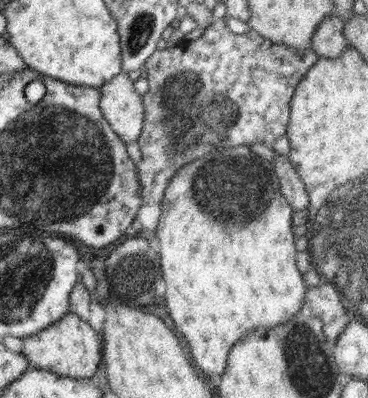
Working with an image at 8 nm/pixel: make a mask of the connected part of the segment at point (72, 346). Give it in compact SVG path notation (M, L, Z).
M68 312L46 330L22 339L22 351L31 367L42 368L61 376L91 378L102 361L101 333L96 333L86 319Z

